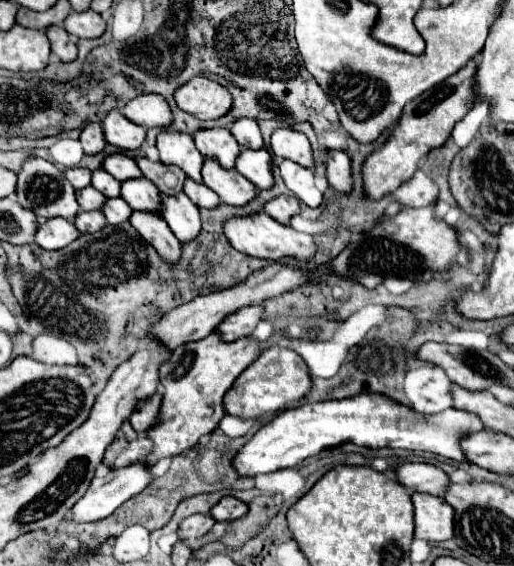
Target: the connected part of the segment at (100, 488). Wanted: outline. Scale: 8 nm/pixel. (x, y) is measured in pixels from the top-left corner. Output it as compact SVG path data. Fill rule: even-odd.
M141 463L111 469L105 477L95 477L71 513L75 523L91 523L111 515L121 503L141 493L149 485L149 469Z

